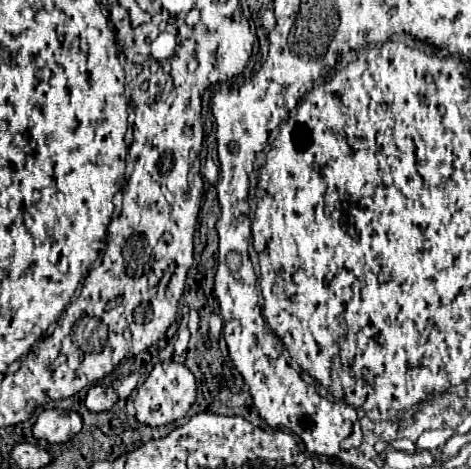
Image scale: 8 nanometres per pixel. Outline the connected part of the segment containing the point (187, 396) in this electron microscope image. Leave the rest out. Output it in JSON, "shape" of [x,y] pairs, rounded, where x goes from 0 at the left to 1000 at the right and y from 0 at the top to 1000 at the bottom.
{"shape":[[[338,772],[321,789],[316,806],[304,814],[287,844],[287,887],[299,904],[346,908],[372,900],[397,883],[406,861],[418,849],[418,814],[406,789],[380,772]]]}

